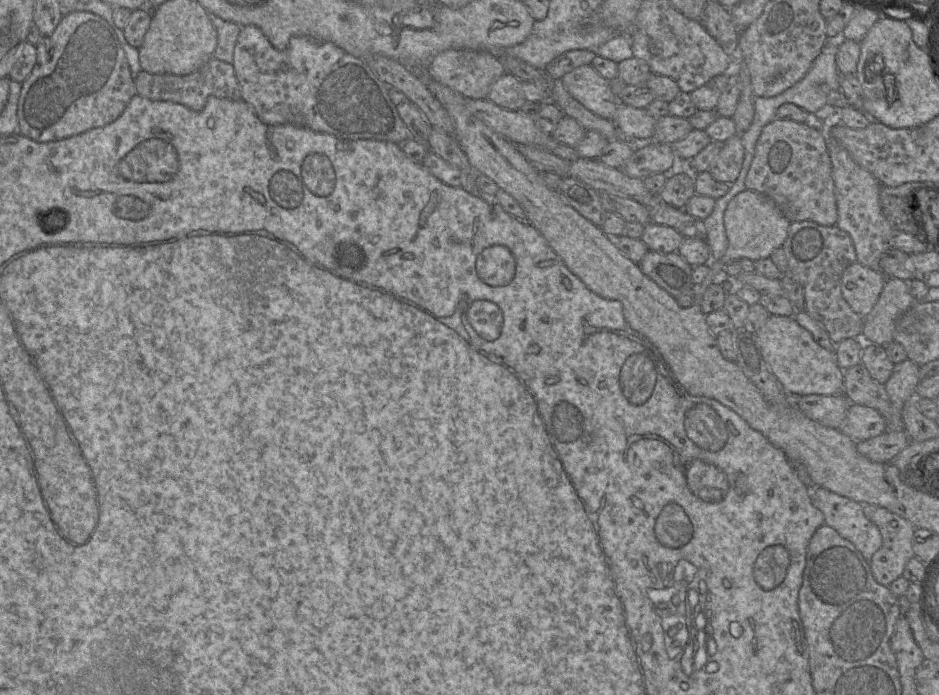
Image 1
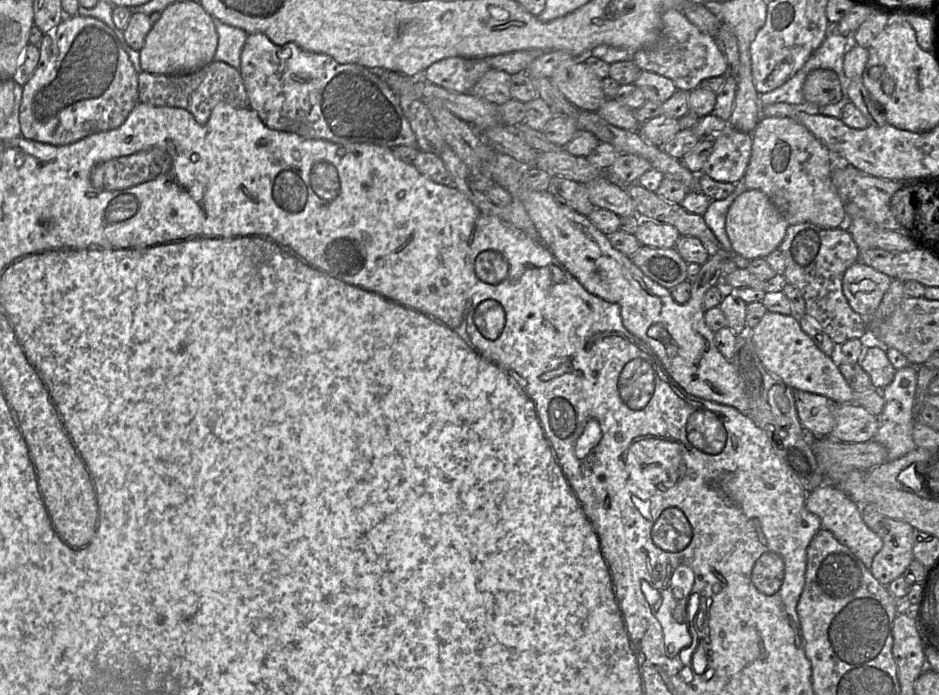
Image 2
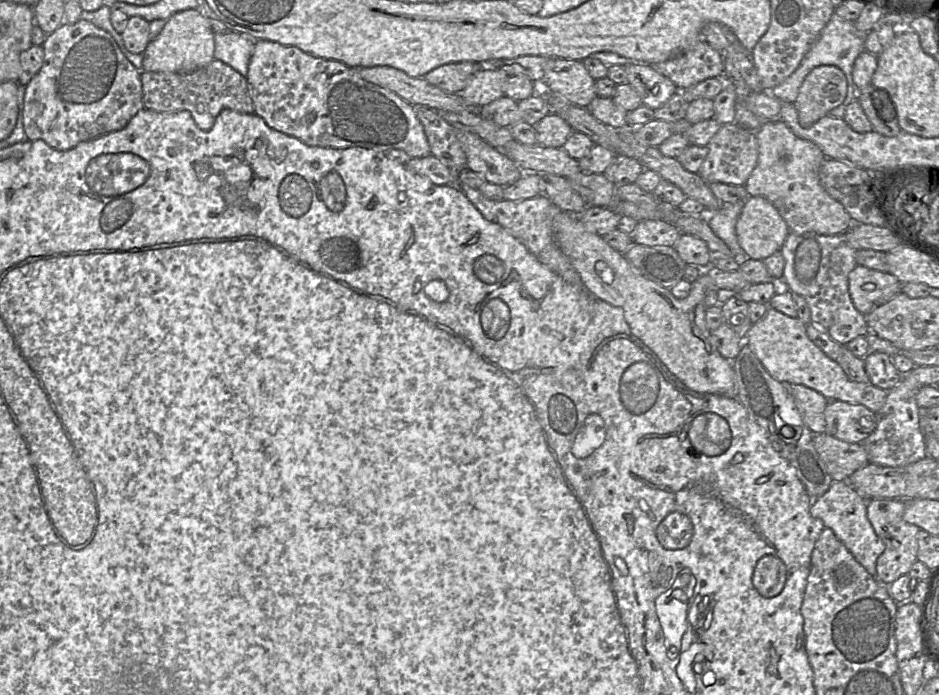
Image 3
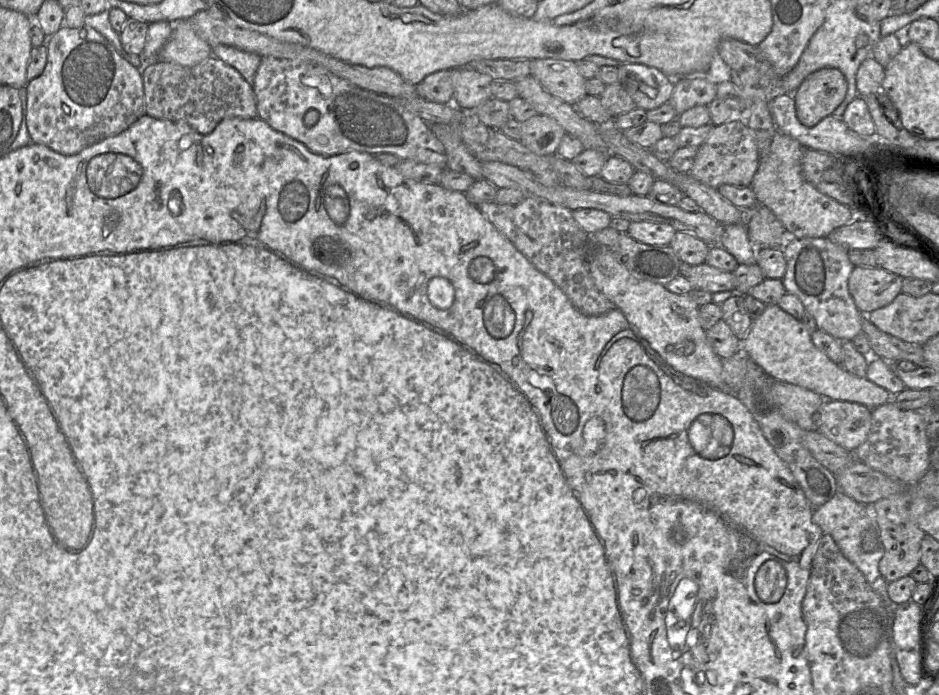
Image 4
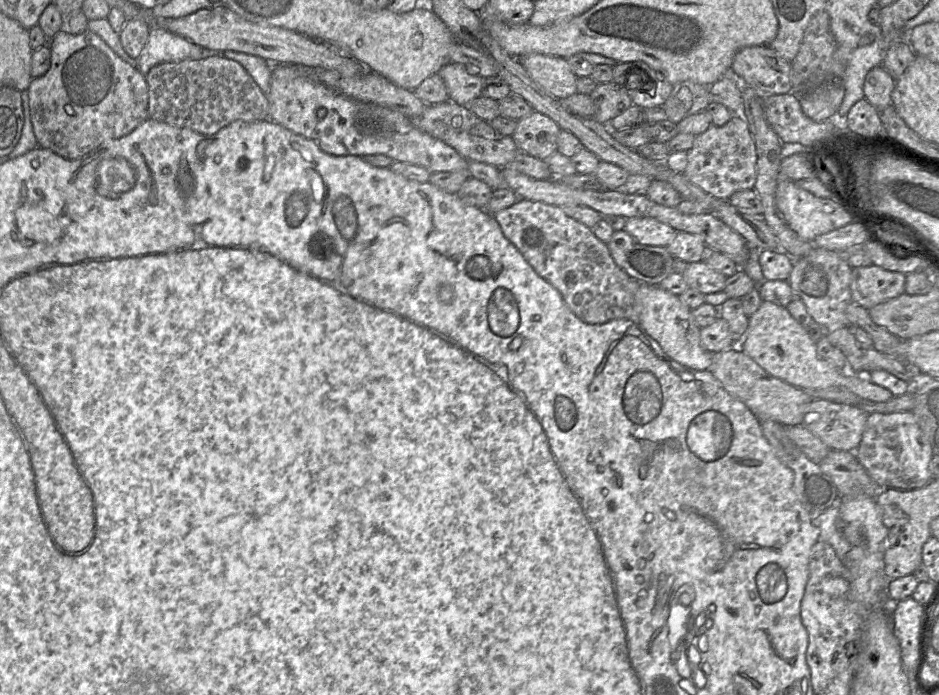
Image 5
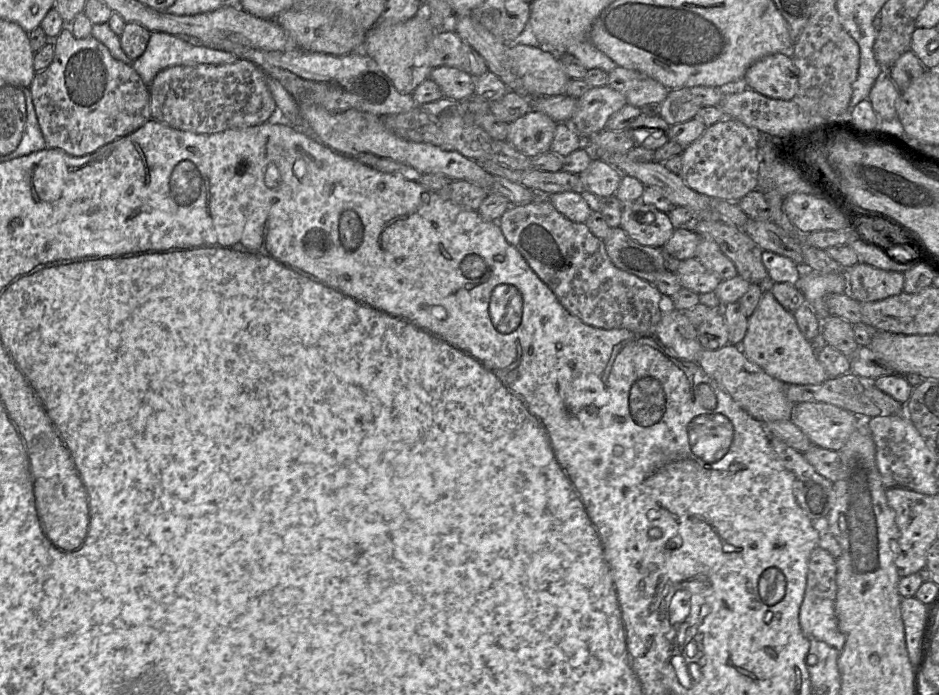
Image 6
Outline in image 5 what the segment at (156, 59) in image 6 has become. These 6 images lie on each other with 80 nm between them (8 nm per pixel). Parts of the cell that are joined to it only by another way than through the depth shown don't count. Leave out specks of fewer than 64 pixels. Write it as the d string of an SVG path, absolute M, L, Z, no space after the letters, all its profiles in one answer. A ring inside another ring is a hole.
M151 26L148 40L137 58L137 69L145 76L160 63L203 59L216 54L221 53L204 49L162 27Z

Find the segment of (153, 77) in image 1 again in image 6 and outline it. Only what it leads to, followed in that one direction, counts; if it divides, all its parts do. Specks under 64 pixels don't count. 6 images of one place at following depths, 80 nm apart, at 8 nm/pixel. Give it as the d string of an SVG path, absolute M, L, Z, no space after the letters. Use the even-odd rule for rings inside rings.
M245 59L228 64L168 67L149 85L151 119L199 134L216 134L268 122L277 114L277 106L267 77L261 68Z

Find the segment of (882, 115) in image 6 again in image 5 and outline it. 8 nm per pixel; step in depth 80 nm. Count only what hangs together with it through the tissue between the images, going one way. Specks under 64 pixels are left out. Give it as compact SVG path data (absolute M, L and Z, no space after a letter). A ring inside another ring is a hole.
M880 65L872 68L866 75L863 85L864 98L877 110L892 104L891 94L896 80Z

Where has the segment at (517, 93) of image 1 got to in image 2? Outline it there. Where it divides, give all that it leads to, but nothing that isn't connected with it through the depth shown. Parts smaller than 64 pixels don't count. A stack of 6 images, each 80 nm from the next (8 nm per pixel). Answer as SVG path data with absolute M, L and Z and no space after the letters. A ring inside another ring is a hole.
M491 68L476 82L471 94L502 105L512 98L510 87L511 75L503 70Z

